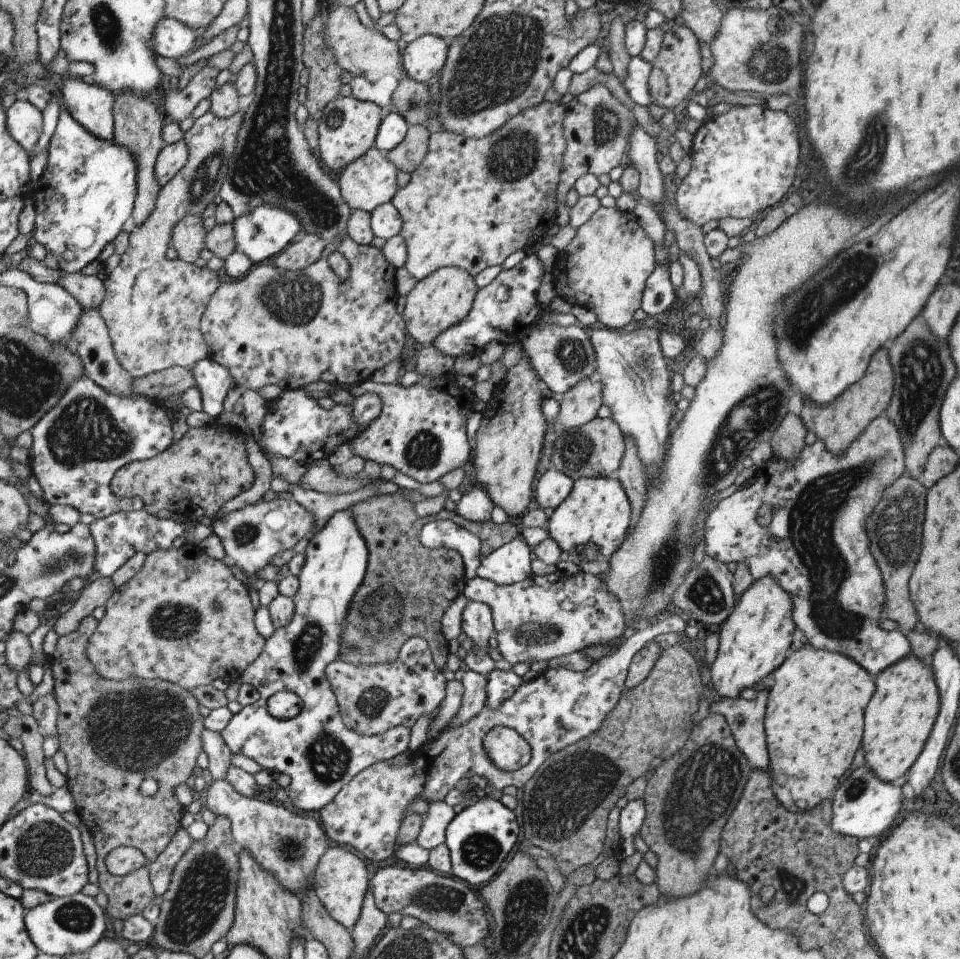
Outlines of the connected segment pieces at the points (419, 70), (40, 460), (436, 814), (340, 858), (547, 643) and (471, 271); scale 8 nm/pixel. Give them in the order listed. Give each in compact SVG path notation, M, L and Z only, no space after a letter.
M420 36L403 48L401 52L403 70L415 82L429 80L443 68L448 50L449 41L439 36Z
M88 377L85 378L77 378L77 380L73 380L69 386L67 386L67 390L63 392L63 396L57 400L57 404L51 408L51 410L47 411L47 414L38 420L31 427L31 458L28 464L31 474L35 476L35 480L37 480L39 486L41 487L42 492L42 501L46 502L48 505L67 505L78 510L80 514L88 514L89 516L93 516L94 519L100 519L110 515L111 513L116 513L118 511L123 512L132 512L143 509L143 502L141 502L140 498L134 496L132 498L123 498L119 500L111 490L109 490L109 482L111 478L113 478L113 474L118 468L121 468L124 464L130 463L131 461L142 461L148 458L151 458L152 455L159 454L162 450L165 450L170 444L172 440L172 429L171 423L175 416L174 412L171 412L169 408L165 408L162 402L158 400L153 400L148 398L147 396L142 396L136 394L133 398L117 398L117 396L111 396L111 394L107 394L101 386L97 386L91 379Z
M443 799L427 802L427 812L422 817L419 834L413 843L421 850L428 851L439 844L444 844L445 828L455 814L452 808L443 802Z
M329 846L319 858L313 874L313 891L329 918L341 924L345 930L351 930L359 918L363 896L367 890L367 868L365 862L341 846Z
M586 568L575 576L565 576L558 570L542 577L530 574L525 580L509 585L473 577L462 593L468 600L489 606L496 647L501 658L511 665L530 665L601 644L615 644L625 634L621 604Z
M543 100L537 106L521 110L483 138L467 138L451 130L440 130L428 136L421 164L390 200L402 220L398 235L407 248L407 258L402 267L413 280L421 280L443 267L462 268L473 278L485 268L500 266L509 254L526 250L543 240L547 230L556 224L556 188L565 152L565 105L564 100L555 103Z

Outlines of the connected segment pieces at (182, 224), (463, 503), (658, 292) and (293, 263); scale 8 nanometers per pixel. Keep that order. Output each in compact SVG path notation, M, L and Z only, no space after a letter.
M185 214L185 218L175 222L169 244L175 248L177 259L191 264L199 258L200 251L205 248L205 235L201 217Z
M481 484L471 485L469 492L462 494L455 503L455 513L469 522L485 522L490 519L493 502Z
M669 262L654 264L654 268L647 277L640 308L648 315L649 320L656 314L661 314L669 308L676 299L672 284L669 280Z
M303 234L299 240L290 242L281 253L273 260L272 264L279 270L299 270L313 264L326 242L315 234Z

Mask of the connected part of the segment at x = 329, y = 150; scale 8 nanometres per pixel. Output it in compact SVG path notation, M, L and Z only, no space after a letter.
M353 96L335 97L323 107L318 120L318 144L314 152L319 163L327 166L329 170L341 170L352 160L363 156L367 150L373 147L381 121L381 109L377 104L357 100Z

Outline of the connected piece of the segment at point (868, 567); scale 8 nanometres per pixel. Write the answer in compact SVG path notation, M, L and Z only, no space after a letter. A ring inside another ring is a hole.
M884 414L871 420L863 434L853 440L843 454L831 454L823 442L816 438L812 444L803 444L799 456L793 462L774 456L764 459L758 457L749 484L721 499L707 514L701 532L705 542L703 552L717 562L745 562L754 580L771 576L791 598L793 624L801 630L813 650L823 649L825 652L843 654L855 664L860 664L867 674L875 676L883 668L911 654L909 642L903 634L885 632L879 627L881 608L885 602L885 586L863 532L863 520L867 520L873 506L882 498L883 490L906 473L903 458L903 446L897 428ZM760 505L761 508L767 508L765 518L767 512L771 514L767 526L757 522Z

